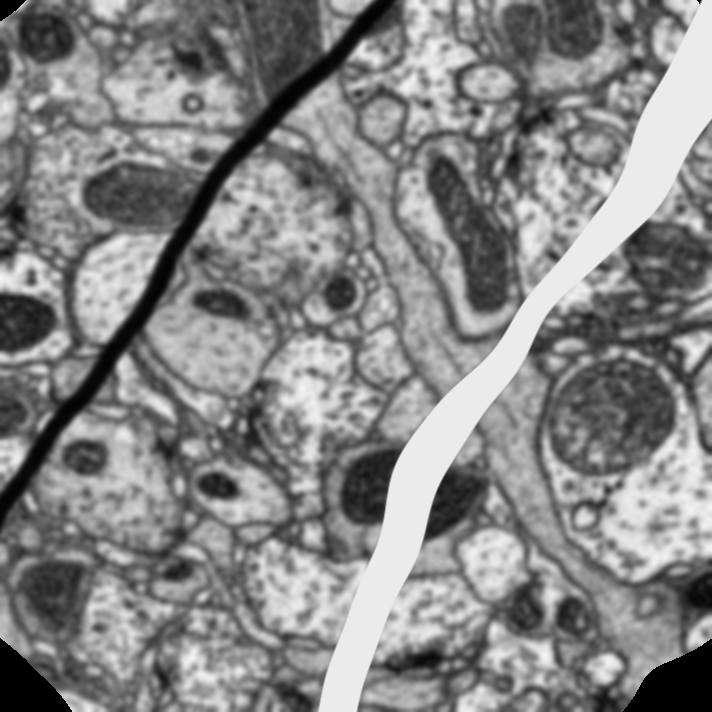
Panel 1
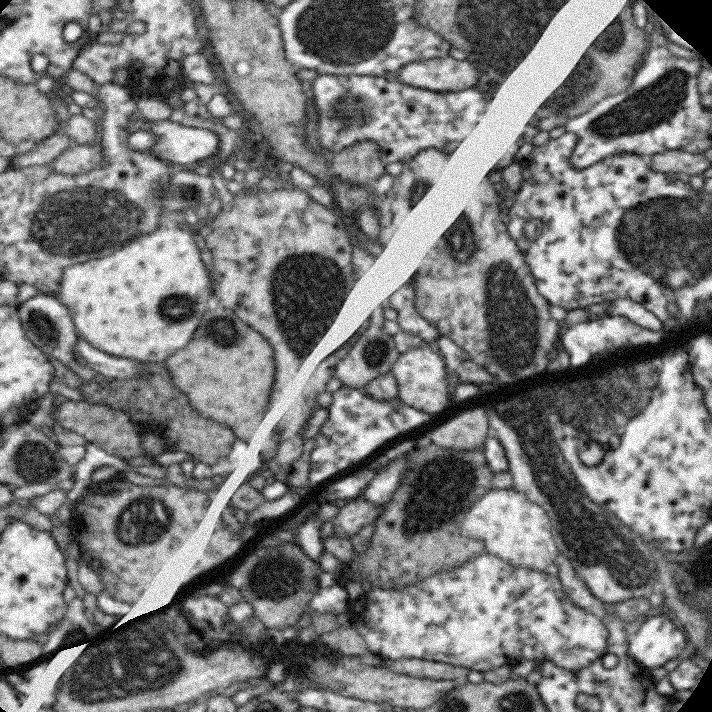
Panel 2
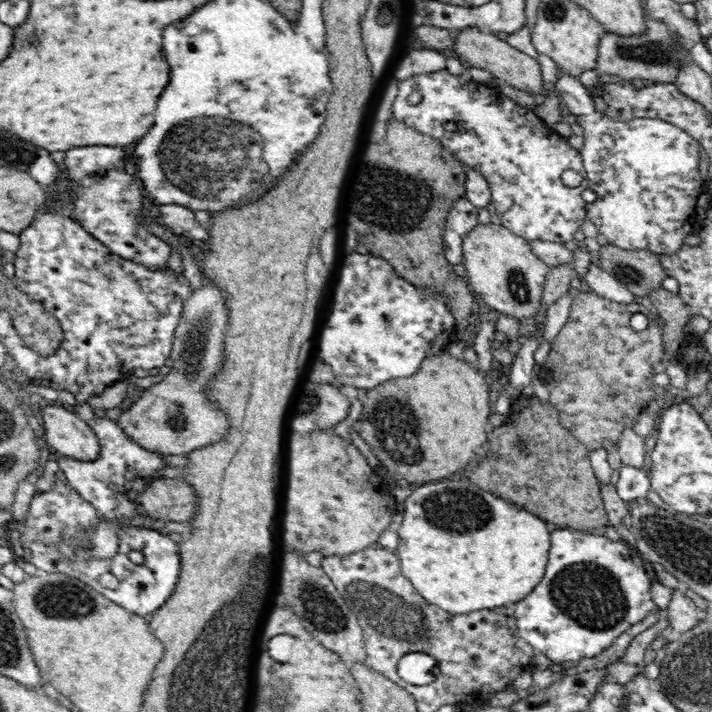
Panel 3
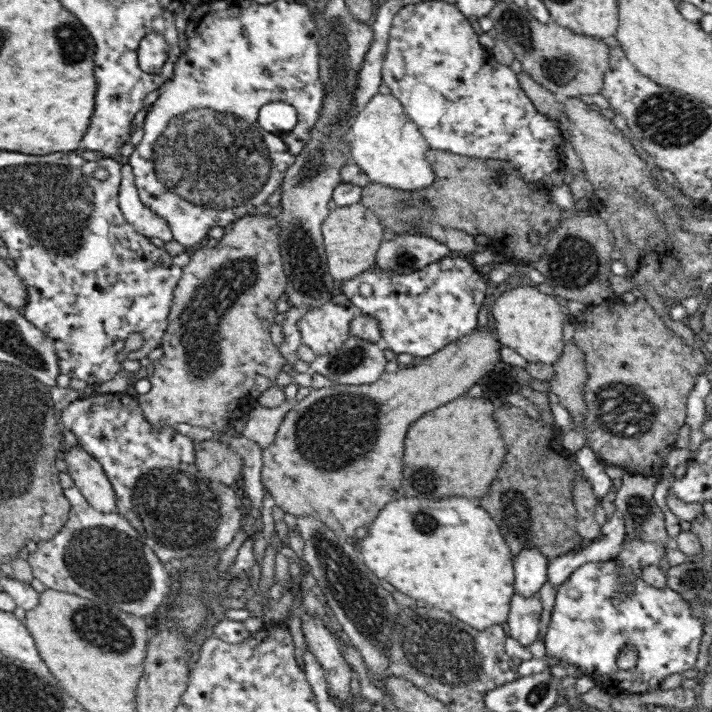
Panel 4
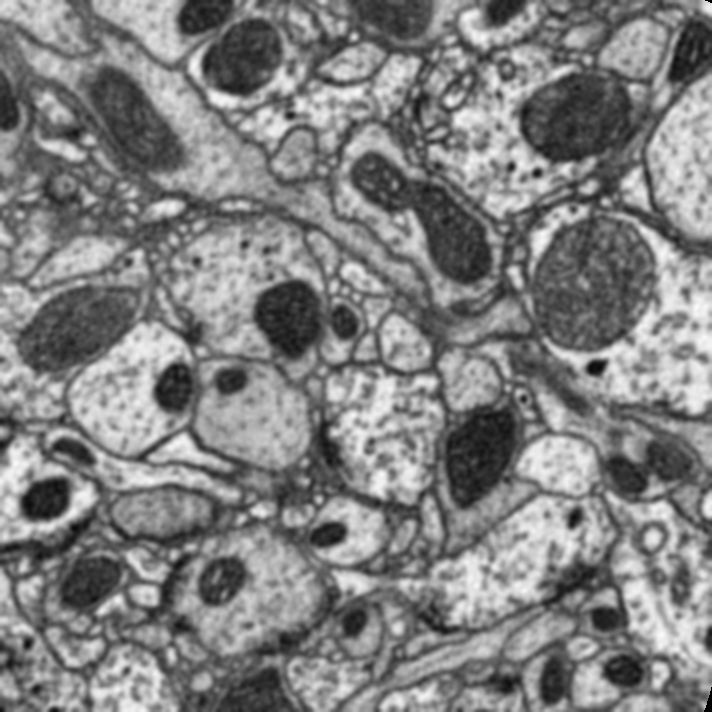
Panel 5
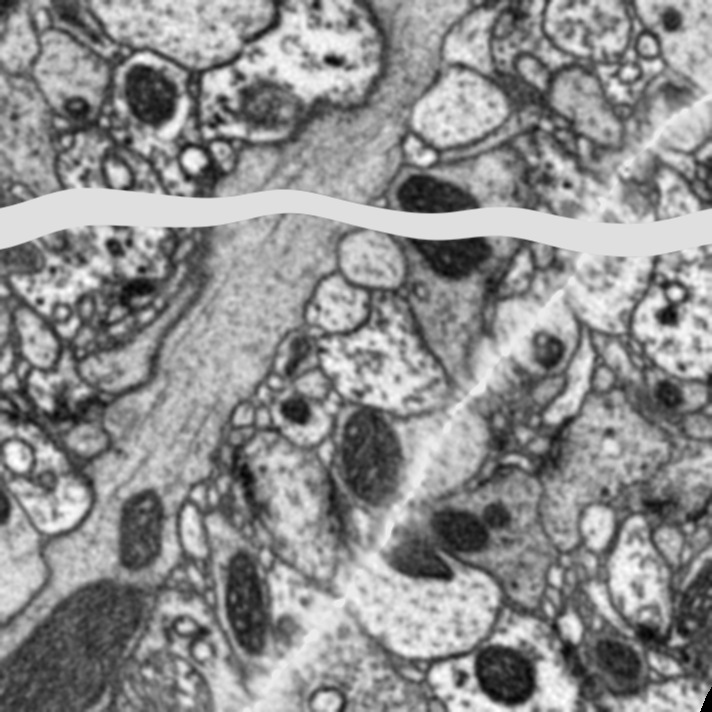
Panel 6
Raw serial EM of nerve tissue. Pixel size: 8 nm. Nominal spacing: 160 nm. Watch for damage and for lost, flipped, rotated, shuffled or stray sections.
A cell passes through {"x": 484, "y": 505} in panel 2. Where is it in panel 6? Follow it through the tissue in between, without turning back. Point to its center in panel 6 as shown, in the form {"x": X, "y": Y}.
{"x": 461, "y": 106}

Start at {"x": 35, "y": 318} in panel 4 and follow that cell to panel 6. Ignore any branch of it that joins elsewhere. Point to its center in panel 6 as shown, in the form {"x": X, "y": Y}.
{"x": 111, "y": 264}

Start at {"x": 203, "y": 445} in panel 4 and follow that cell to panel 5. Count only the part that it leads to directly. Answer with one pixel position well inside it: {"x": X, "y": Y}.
{"x": 296, "y": 156}

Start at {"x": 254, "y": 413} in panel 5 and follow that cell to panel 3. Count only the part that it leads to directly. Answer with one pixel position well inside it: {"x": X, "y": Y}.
{"x": 425, "y": 427}

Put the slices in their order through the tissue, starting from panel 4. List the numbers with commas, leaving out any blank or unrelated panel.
4, 2, 5, 1, 3, 6

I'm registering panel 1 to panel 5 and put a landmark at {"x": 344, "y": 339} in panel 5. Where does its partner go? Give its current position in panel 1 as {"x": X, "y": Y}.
{"x": 334, "y": 321}

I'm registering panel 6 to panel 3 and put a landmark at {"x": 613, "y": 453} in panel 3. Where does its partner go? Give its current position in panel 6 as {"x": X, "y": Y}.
{"x": 576, "y": 549}

